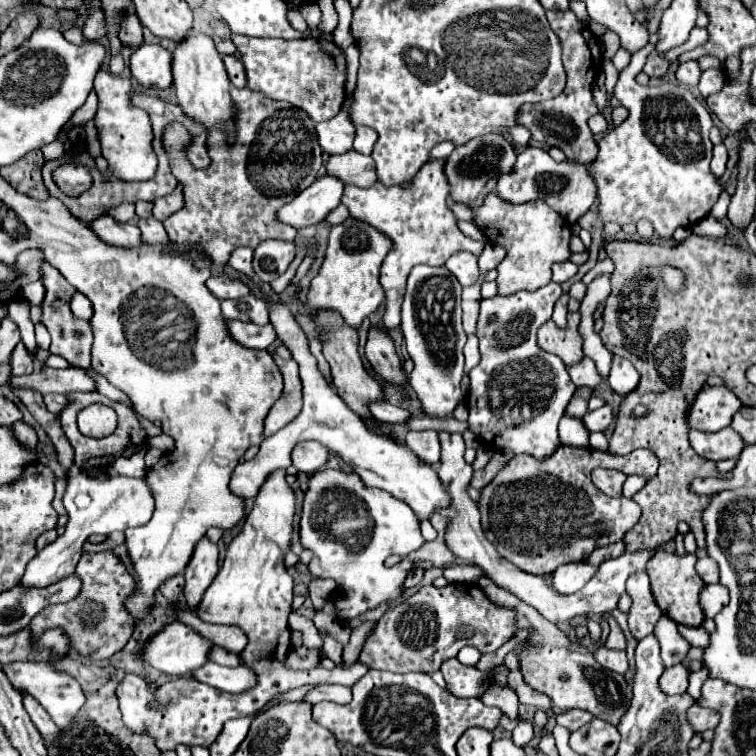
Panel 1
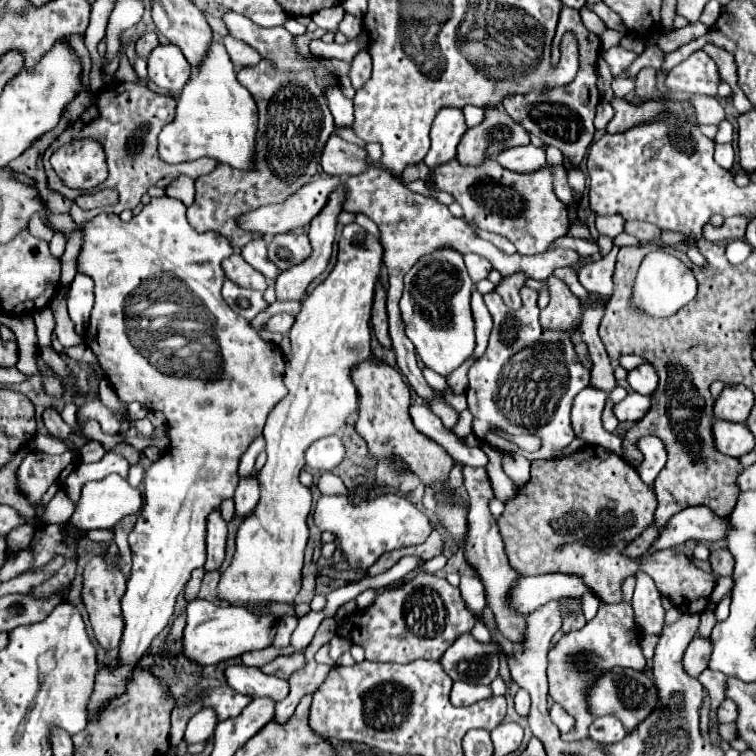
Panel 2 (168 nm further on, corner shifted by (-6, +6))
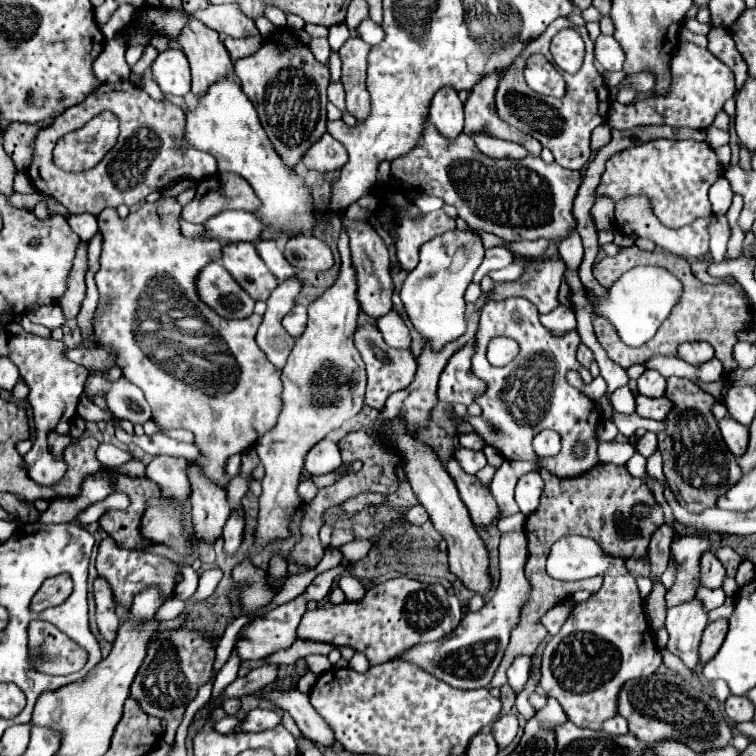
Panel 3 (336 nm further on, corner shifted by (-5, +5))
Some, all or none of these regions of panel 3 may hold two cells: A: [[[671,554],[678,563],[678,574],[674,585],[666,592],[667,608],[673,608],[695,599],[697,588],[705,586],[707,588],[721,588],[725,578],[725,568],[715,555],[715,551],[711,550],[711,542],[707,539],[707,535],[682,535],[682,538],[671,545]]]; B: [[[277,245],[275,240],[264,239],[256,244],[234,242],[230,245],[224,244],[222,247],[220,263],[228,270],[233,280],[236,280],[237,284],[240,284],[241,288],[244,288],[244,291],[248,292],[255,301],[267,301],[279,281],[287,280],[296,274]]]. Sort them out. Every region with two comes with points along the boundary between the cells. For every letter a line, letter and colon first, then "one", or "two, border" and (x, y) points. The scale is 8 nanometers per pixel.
A: two, border (711, 550), (706, 550), (699, 558), (699, 579), (701, 584)
B: two, border (254, 244), (253, 248), (256, 254), (278, 281)

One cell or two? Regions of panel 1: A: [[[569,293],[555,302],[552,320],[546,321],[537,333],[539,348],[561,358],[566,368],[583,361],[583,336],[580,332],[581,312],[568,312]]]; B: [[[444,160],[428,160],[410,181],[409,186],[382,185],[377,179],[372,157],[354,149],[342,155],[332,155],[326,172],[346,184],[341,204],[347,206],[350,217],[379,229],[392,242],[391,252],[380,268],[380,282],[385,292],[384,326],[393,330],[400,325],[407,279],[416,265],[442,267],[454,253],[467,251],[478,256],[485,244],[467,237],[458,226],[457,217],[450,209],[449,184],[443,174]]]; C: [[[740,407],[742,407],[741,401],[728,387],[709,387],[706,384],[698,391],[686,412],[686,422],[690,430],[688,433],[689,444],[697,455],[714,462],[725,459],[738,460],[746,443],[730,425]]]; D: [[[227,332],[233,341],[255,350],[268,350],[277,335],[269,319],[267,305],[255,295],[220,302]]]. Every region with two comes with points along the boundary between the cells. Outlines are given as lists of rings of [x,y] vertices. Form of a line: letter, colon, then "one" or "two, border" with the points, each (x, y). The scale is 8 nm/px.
A: two, border (568, 312), (566, 315), (566, 325), (562, 328), (556, 326), (552, 319)
B: two, border (377, 182), (366, 187), (354, 184), (346, 185)
C: two, border (730, 426), (713, 431), (689, 429)
D: two, border (225, 319), (243, 320), (260, 325), (269, 323)

